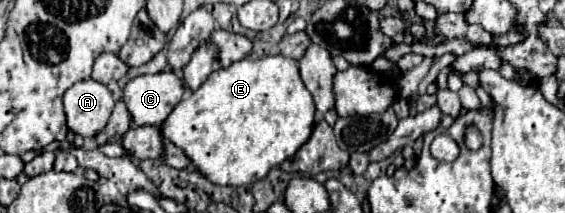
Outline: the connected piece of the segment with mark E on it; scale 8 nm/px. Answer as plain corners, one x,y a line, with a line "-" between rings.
278,54
258,60
244,58
228,68
212,72
196,92
190,92
190,96
172,110
172,114
162,122
160,132
164,140
174,142
186,152
186,156
190,156
190,162
198,172
202,172
202,176
214,180
214,184
236,188
238,184
252,184
254,180
264,178
270,168
292,158
294,152
298,152
298,148
310,138
314,122
316,108
310,92
302,84
298,62

